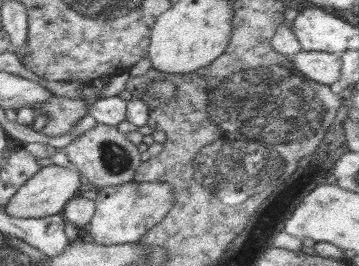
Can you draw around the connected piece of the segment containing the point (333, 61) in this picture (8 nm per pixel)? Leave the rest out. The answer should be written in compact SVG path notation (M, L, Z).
M301 50L291 60L293 67L298 69L310 80L323 85L340 82L342 60L340 55L327 52L306 52Z

